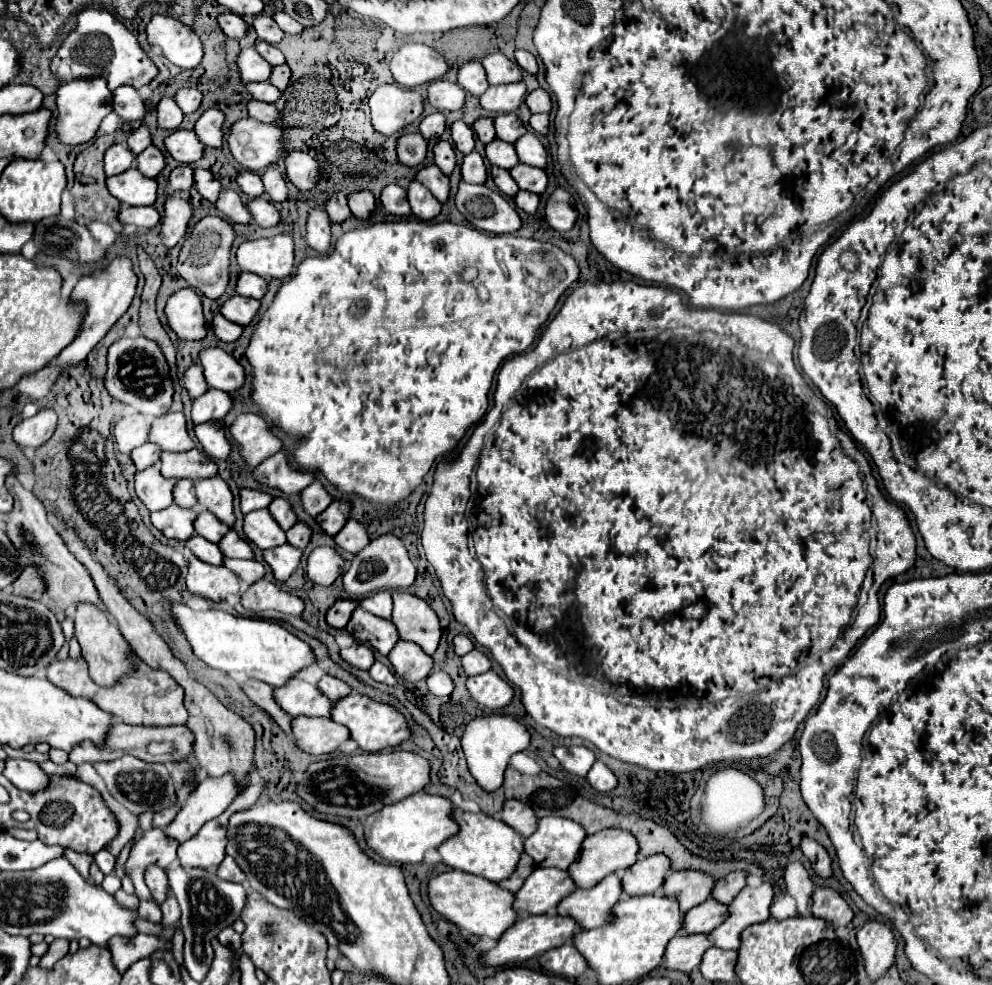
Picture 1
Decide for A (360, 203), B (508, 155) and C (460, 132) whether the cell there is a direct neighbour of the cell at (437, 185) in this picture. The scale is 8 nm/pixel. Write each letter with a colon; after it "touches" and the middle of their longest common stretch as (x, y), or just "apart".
A: apart
B: apart
C: apart

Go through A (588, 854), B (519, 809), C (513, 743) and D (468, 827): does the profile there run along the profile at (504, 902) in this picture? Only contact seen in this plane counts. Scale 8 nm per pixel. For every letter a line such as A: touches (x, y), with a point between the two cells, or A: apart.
A: apart
B: apart
C: apart
D: touches (476, 875)

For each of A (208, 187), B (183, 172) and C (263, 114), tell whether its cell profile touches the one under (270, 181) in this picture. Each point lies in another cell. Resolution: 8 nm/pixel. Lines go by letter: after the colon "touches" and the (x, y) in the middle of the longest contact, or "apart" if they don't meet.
A: apart
B: apart
C: apart

